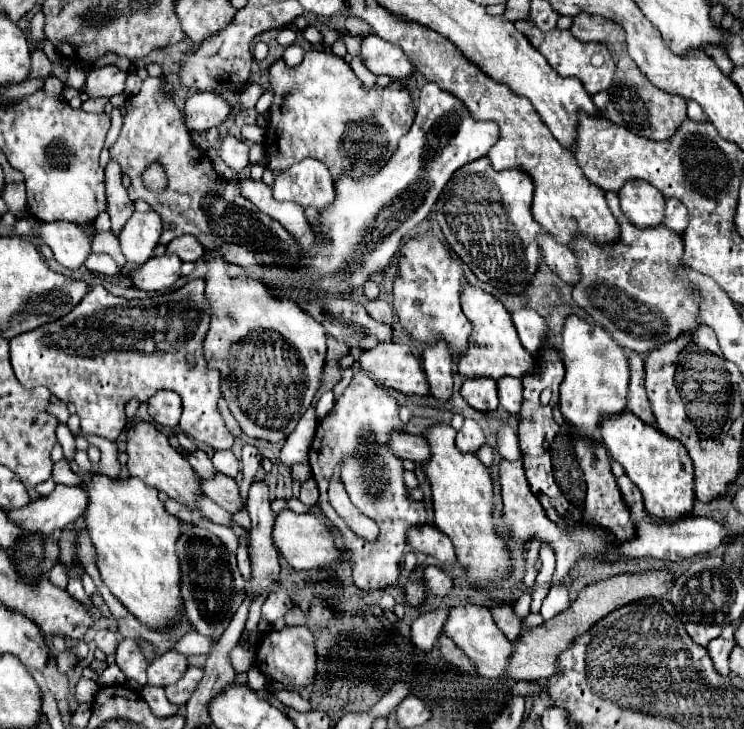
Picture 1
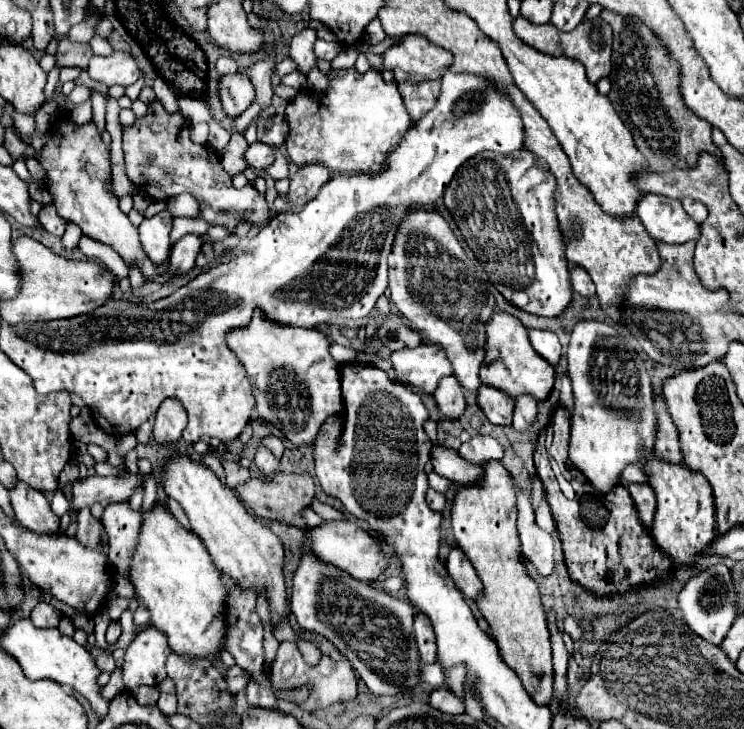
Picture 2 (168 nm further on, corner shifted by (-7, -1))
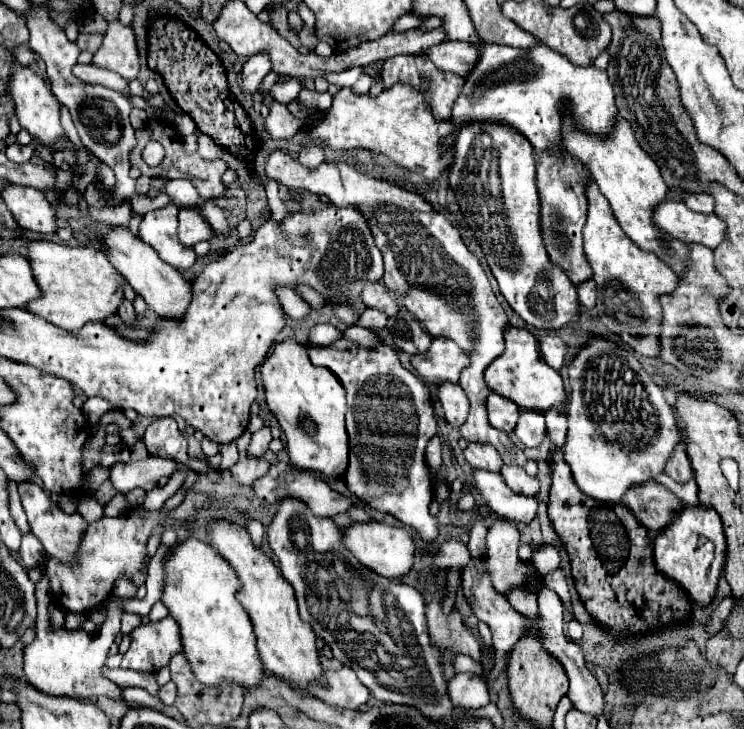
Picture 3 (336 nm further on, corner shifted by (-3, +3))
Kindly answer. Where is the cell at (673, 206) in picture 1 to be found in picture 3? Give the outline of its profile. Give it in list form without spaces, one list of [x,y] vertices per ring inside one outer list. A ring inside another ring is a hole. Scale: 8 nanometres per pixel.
[[[687,194],[685,196],[685,206],[691,208],[693,212],[701,212],[701,214],[711,214],[713,212],[713,198],[709,194]]]

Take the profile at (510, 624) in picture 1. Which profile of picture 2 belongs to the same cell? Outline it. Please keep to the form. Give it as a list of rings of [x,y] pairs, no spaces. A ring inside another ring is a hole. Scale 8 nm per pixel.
[[[485,464],[485,480],[481,486],[465,486],[457,492],[453,502],[453,532],[459,548],[475,564],[475,570],[485,586],[477,606],[489,624],[501,660],[513,668],[523,682],[523,688],[535,704],[549,706],[553,698],[553,664],[549,630],[545,622],[545,610],[537,584],[525,572],[525,564],[519,558],[519,534],[517,534],[517,490],[511,482],[509,470],[497,464]]]

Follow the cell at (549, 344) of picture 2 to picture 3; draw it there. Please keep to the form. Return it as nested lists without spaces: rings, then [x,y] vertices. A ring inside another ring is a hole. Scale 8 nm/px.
[[[545,334],[545,336],[539,338],[539,348],[541,348],[541,352],[543,352],[545,362],[547,362],[551,368],[559,370],[561,364],[563,364],[563,360],[565,360],[565,342],[563,342],[561,338],[557,338],[557,336]]]

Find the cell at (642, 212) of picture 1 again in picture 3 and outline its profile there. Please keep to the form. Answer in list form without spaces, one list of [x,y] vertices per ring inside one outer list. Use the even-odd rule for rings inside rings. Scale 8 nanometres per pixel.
[[[663,200],[651,216],[653,224],[681,242],[697,242],[715,248],[725,238],[725,224],[715,214],[697,214],[683,202]]]

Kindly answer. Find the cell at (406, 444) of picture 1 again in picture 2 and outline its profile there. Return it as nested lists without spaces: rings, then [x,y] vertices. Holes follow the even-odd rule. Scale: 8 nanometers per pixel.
[[[435,446],[431,450],[431,464],[439,476],[449,478],[457,484],[481,484],[483,480],[483,468],[469,464],[459,456],[457,450],[451,448]]]

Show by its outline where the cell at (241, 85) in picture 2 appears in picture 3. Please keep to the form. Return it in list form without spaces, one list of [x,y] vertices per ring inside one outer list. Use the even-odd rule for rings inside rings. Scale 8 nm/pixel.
[[[255,54],[243,64],[243,88],[249,90],[249,94],[255,94],[265,78],[265,74],[271,70],[271,60],[265,54]]]

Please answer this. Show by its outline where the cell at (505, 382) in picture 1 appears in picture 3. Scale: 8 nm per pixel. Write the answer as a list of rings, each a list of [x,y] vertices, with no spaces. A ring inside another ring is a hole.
[[[521,410],[519,422],[515,426],[517,438],[527,448],[537,448],[545,436],[545,416],[543,412],[525,412]]]

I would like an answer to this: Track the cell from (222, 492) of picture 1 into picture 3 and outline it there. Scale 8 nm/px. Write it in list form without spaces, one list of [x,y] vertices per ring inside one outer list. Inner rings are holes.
[[[275,462],[275,464],[271,464],[269,472],[265,476],[261,476],[259,480],[253,482],[251,490],[253,490],[253,498],[259,504],[263,504],[263,506],[271,506],[271,504],[275,506],[275,504],[279,504],[285,498],[295,498],[295,500],[305,502],[315,516],[325,516],[325,518],[335,516],[335,514],[343,514],[347,508],[351,508],[351,498],[345,498],[345,496],[337,494],[335,490],[331,490],[327,486],[325,480],[315,478],[311,474],[305,474],[305,472],[299,472],[299,470],[295,470],[287,462]]]

